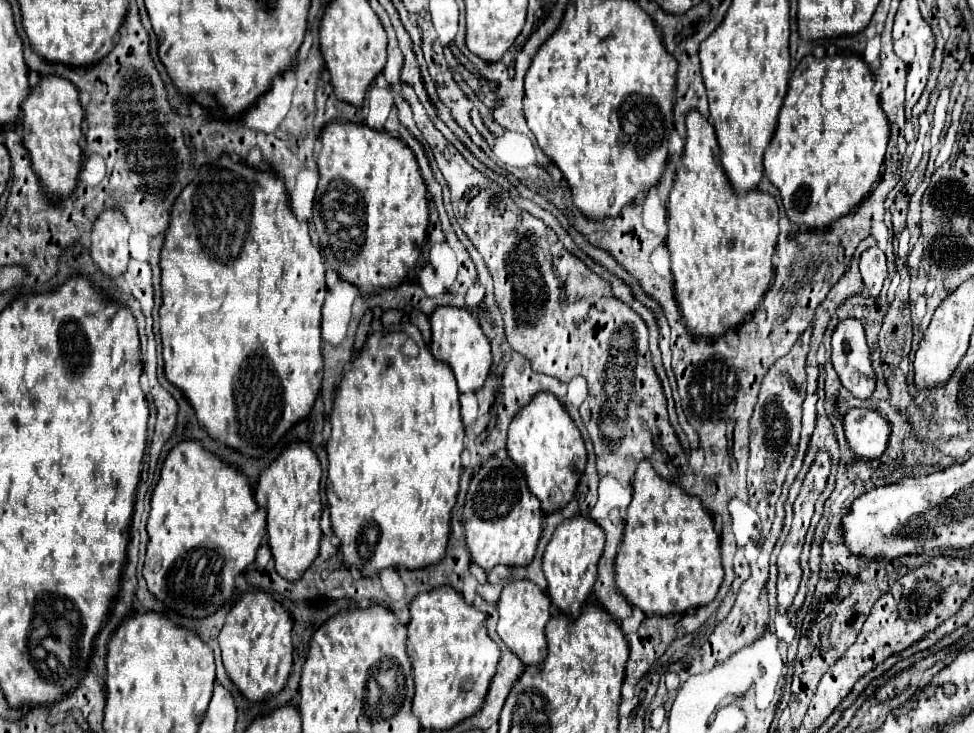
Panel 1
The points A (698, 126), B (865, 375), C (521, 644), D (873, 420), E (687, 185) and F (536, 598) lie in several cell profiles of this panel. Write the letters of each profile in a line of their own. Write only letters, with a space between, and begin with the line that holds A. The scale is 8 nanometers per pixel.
A E
B
C F
D

